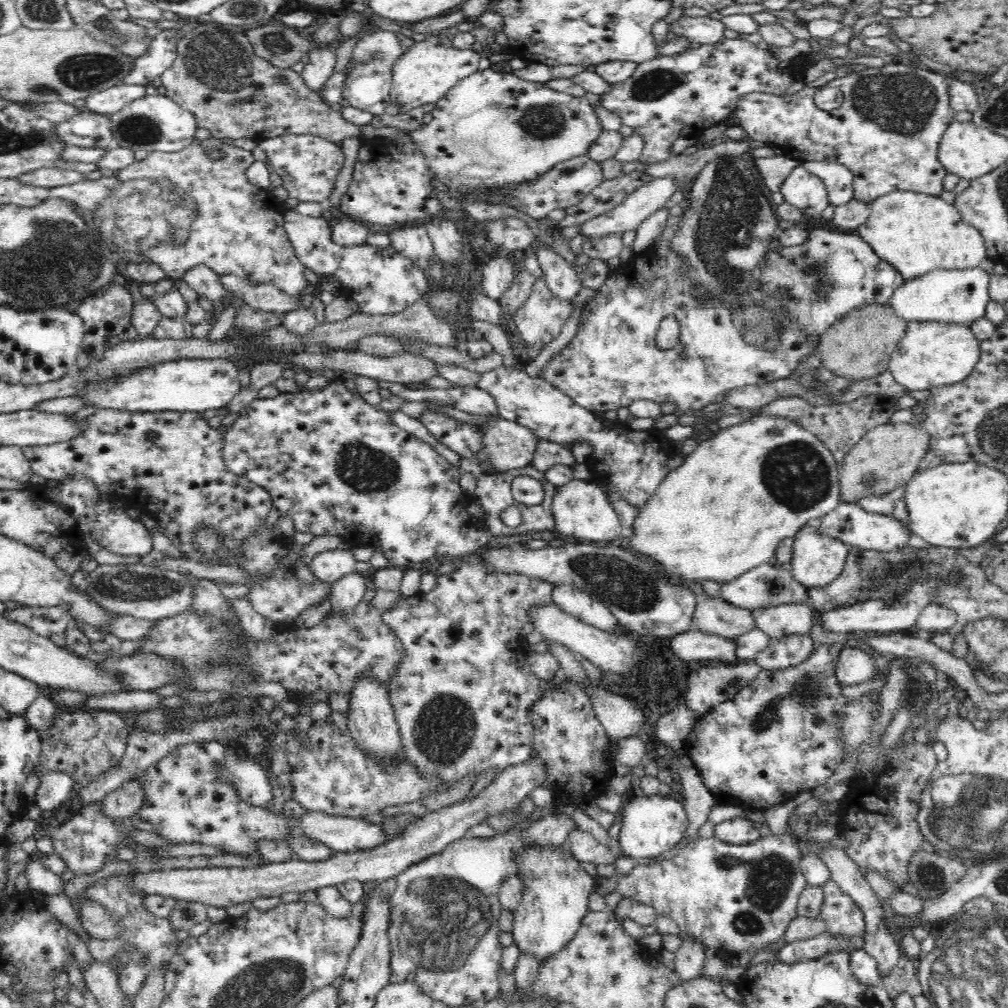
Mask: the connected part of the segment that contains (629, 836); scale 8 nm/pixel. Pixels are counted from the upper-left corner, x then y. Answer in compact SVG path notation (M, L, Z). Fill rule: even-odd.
M634 796L620 808L622 826L619 833L619 844L626 856L640 861L658 857L663 852L674 848L689 827L689 816L685 805L668 796Z

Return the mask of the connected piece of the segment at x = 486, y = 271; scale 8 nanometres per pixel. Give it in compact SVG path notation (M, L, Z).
M499 251L482 267L483 279L480 290L493 300L498 301L505 294L514 278L512 259L512 254Z

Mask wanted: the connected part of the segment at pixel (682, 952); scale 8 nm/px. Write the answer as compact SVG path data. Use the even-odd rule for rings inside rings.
M683 937L683 943L677 950L675 967L672 969L683 981L690 980L702 976L704 960L706 960L704 945L690 937Z

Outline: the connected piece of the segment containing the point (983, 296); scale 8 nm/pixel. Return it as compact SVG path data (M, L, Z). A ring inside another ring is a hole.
M979 266L964 270L936 269L925 275L908 279L894 291L890 304L899 316L910 320L937 320L969 325L985 317L992 302L989 294L989 275Z

